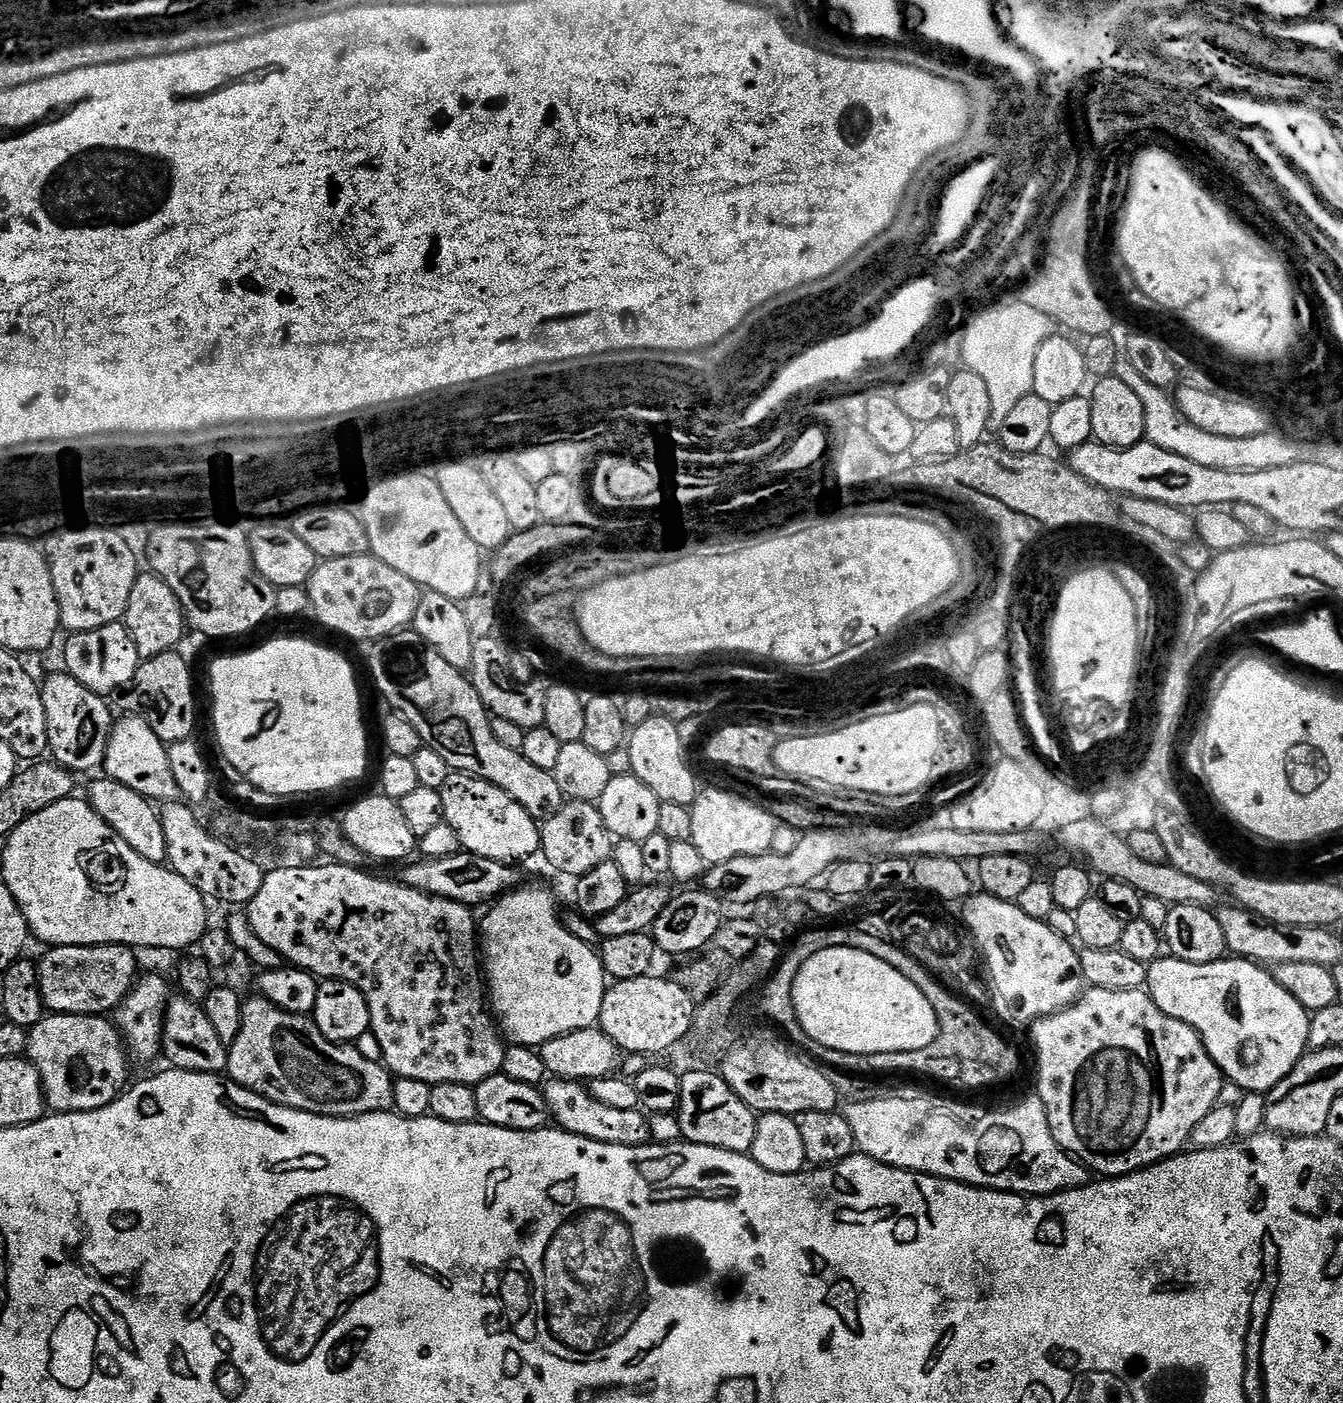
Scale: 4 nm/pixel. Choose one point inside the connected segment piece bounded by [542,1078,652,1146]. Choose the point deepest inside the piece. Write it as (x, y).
(571, 1104)

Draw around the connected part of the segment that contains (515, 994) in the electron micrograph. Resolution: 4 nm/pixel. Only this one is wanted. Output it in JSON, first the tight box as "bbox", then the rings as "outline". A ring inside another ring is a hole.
{"bbox":[479,887,606,1046],"outline":[[[517,887],[501,895],[479,921],[482,933],[482,971],[486,977],[486,992],[498,1027],[512,1044],[543,1046],[548,1041],[574,1030],[595,1028],[600,1023],[602,1002],[606,991],[606,973],[597,949],[578,942],[564,928],[561,913],[556,913],[556,900],[544,888]]]}

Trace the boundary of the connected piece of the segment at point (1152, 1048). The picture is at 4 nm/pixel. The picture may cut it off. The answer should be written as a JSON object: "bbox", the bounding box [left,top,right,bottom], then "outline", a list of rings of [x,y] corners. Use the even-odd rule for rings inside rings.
{"bbox":[1030,988,1226,1177],"outline":[[[1088,988],[1084,995],[1068,1008],[1061,1008],[1053,1016],[1043,1016],[1040,1020],[1031,1021],[1030,1028],[1032,1028],[1032,1040],[1036,1043],[1037,1089],[1035,1088],[1035,1091],[1040,1101],[1044,1103],[1050,1130],[1058,1146],[1071,1156],[1075,1156],[1097,1177],[1125,1176],[1157,1164],[1159,1160],[1164,1160],[1168,1156],[1177,1155],[1191,1141],[1194,1126],[1198,1126],[1198,1122],[1202,1122],[1202,1118],[1206,1118],[1206,1114],[1210,1114],[1210,1110],[1214,1110],[1220,1103],[1220,1091],[1226,1083],[1226,1077],[1214,1062],[1214,1058],[1210,1058],[1204,1039],[1186,1022],[1178,1018],[1170,1018],[1170,1014],[1162,1014],[1162,1010],[1158,1010],[1158,1006],[1147,991]]]}

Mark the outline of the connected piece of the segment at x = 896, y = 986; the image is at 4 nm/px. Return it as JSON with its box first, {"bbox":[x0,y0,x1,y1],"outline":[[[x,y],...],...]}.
{"bbox":[792,947,940,1056],"outline":[[[867,947],[827,948],[806,958],[802,970],[798,970],[798,978],[794,978],[792,1001],[809,1041],[813,1045],[821,1044],[821,1049],[830,1052],[859,1056],[913,1052],[929,1048],[940,1037],[938,1014],[934,1006],[930,1006],[930,998],[926,998],[891,959],[880,954],[875,956]]]}

